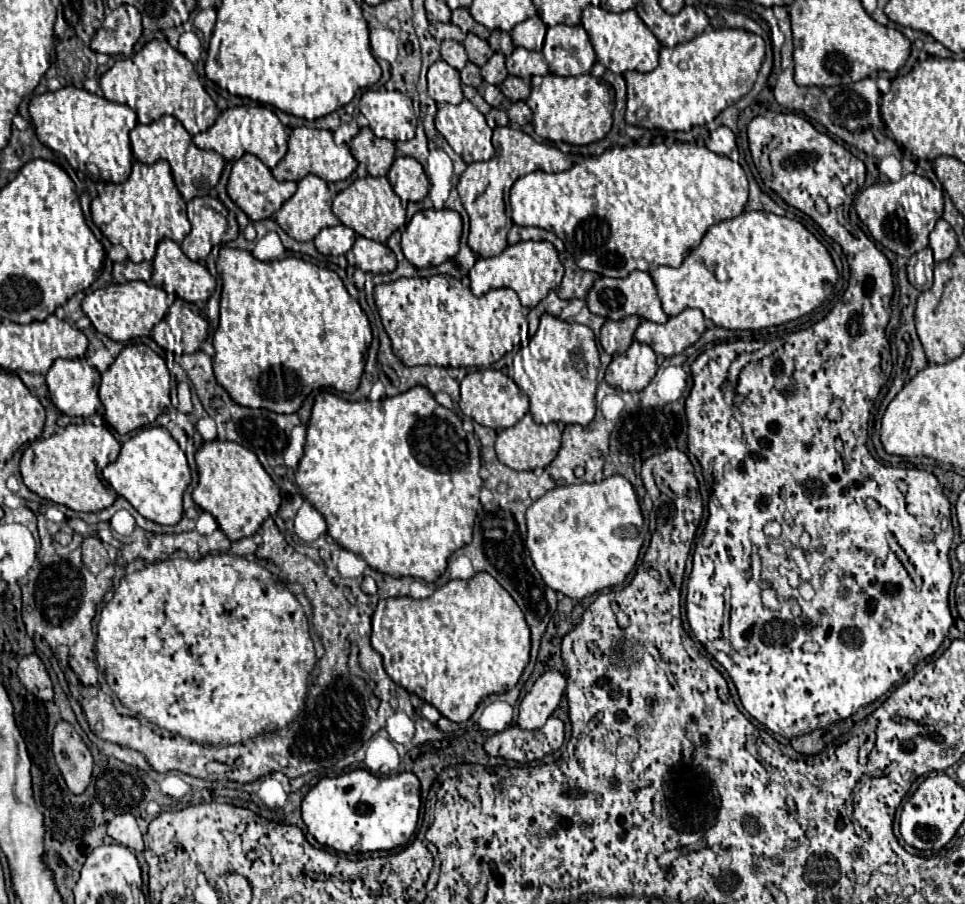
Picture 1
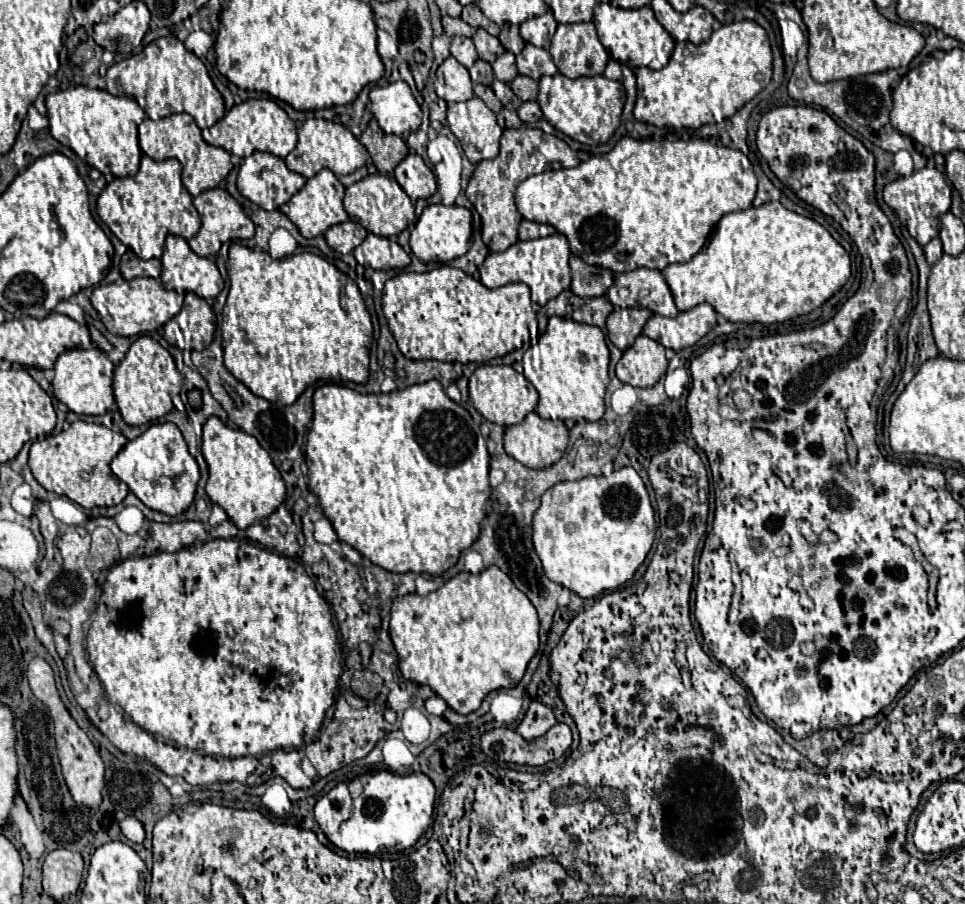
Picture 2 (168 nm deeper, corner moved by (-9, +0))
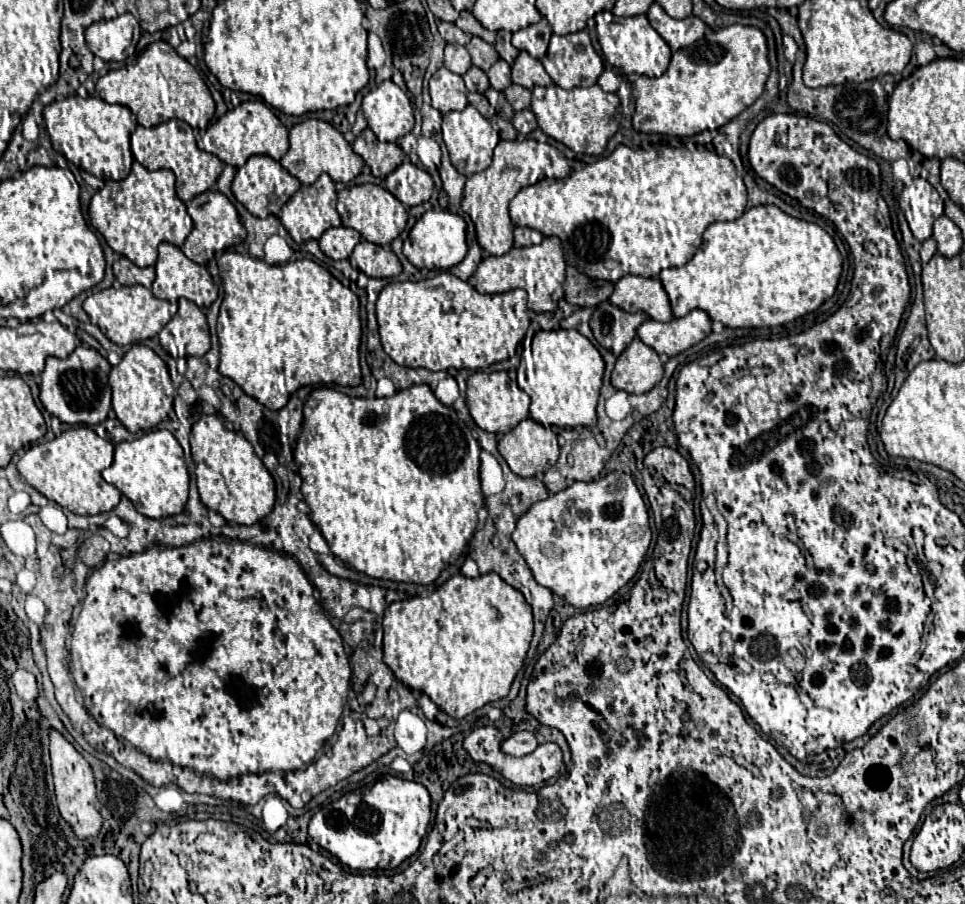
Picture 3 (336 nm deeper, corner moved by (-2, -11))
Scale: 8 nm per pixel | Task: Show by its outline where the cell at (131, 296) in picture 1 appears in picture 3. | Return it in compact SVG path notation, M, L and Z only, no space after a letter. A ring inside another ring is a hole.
M119 286L89 294L83 302L83 310L89 314L91 322L101 328L101 332L115 344L135 344L139 340L153 338L171 320L178 309L177 304L159 300L145 286Z

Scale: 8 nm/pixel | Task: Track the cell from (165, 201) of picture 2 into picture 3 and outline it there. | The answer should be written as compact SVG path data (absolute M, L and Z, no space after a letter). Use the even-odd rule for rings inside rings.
M137 162L127 178L117 182L107 180L105 186L93 196L89 204L89 220L115 252L127 256L141 268L155 264L157 246L161 242L181 246L193 230L191 216L175 194L175 174L171 170L151 172Z

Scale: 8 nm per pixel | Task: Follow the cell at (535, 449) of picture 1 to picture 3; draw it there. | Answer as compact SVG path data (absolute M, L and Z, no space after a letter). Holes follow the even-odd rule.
M527 418L499 440L499 454L517 476L537 476L549 470L559 458L559 444L553 430Z

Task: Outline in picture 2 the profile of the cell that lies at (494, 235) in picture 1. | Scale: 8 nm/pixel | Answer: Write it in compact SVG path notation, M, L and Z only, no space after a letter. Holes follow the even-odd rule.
M534 127L504 129L500 139L500 155L492 161L480 161L468 183L466 197L476 207L482 219L482 241L490 251L506 251L518 241L518 225L522 215L516 209L514 193L516 187L530 175L538 175L548 169L576 167L580 163L578 155L558 137L546 135Z

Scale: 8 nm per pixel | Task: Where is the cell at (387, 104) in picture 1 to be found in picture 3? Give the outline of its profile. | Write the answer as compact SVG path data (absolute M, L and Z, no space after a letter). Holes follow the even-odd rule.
M391 80L367 92L361 111L379 140L395 142L413 130L413 108L409 96Z

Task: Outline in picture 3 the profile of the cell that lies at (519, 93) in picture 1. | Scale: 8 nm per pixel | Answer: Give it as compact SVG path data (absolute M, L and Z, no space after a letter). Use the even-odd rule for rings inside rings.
M511 84L509 88L503 90L503 94L507 96L507 100L509 100L509 104L515 108L515 112L525 110L525 108L529 108L529 104L531 104L531 92L529 92L527 88L523 88L523 86Z

